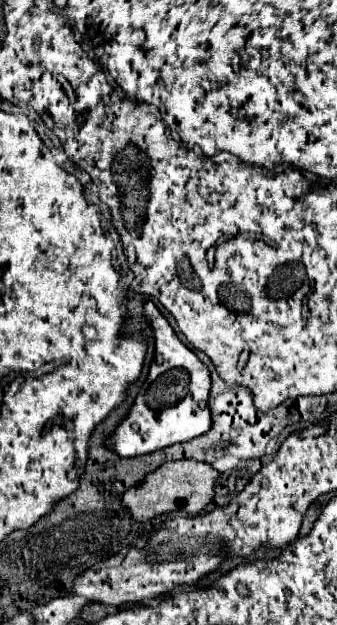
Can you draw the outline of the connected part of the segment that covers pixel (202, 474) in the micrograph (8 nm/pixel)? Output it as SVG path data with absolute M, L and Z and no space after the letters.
M198 460L166 462L158 470L148 474L138 486L132 486L132 488L128 488L128 492L124 492L124 496L122 496L124 508L128 508L130 516L136 522L144 522L158 514L174 512L174 510L178 510L186 516L196 516L208 502L212 502L212 496L214 496L212 482L218 476L220 474L206 462L198 462Z

